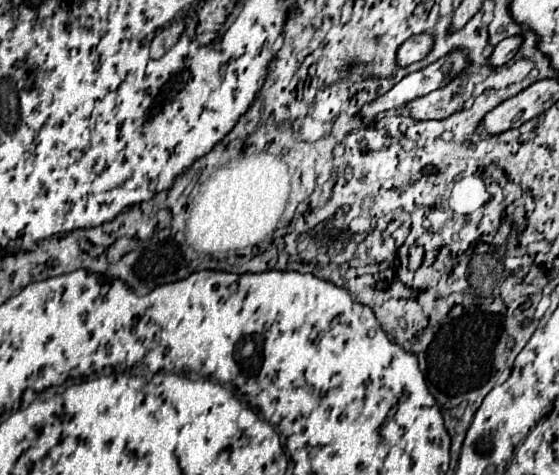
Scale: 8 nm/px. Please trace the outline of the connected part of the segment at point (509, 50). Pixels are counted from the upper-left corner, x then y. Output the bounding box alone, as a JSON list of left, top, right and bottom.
[488,35,522,67]

